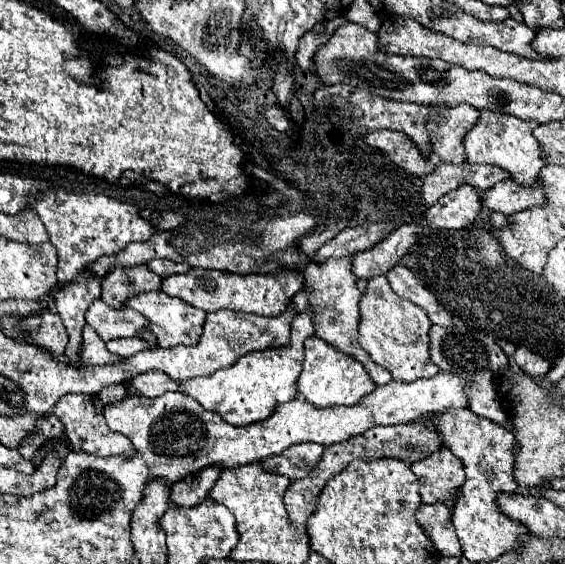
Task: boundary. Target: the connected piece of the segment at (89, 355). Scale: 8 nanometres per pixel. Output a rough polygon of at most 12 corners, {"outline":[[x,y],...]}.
{"outline":[[83,327],[83,363],[113,365],[123,357],[107,351],[103,339]]}

